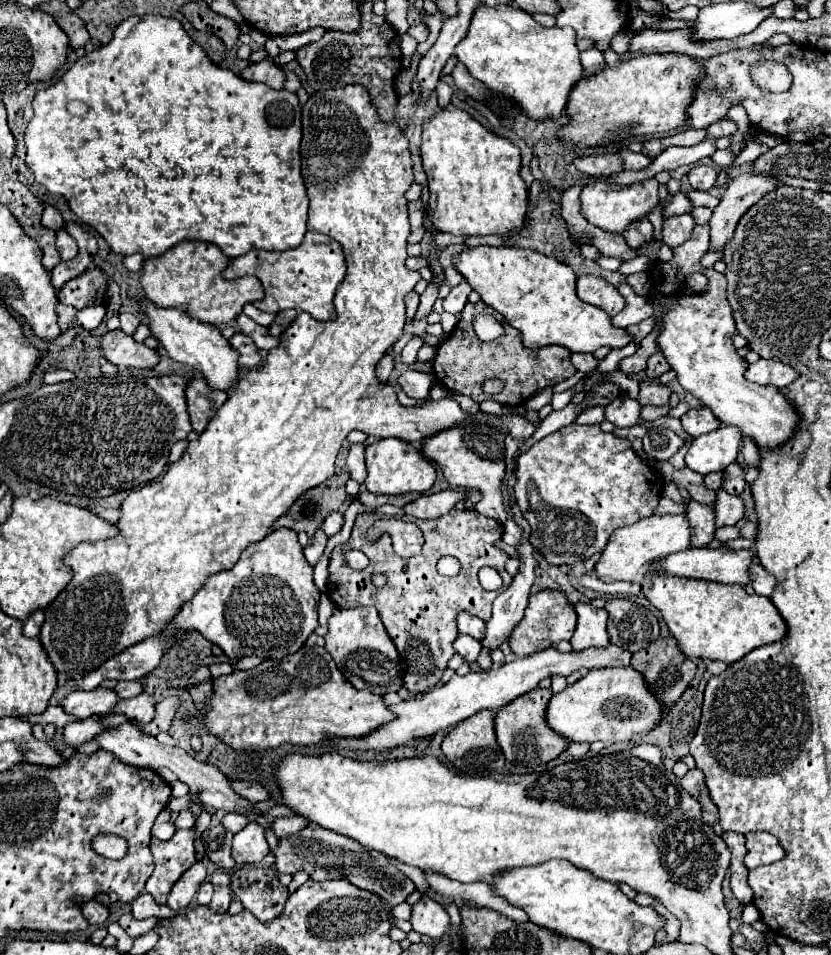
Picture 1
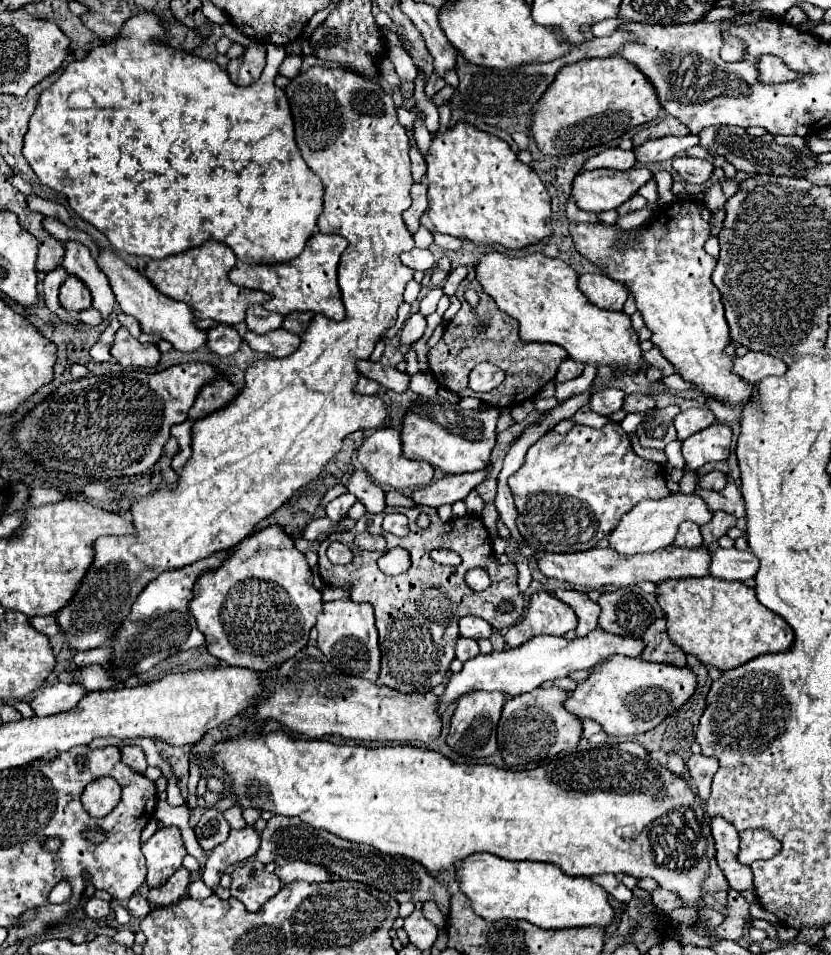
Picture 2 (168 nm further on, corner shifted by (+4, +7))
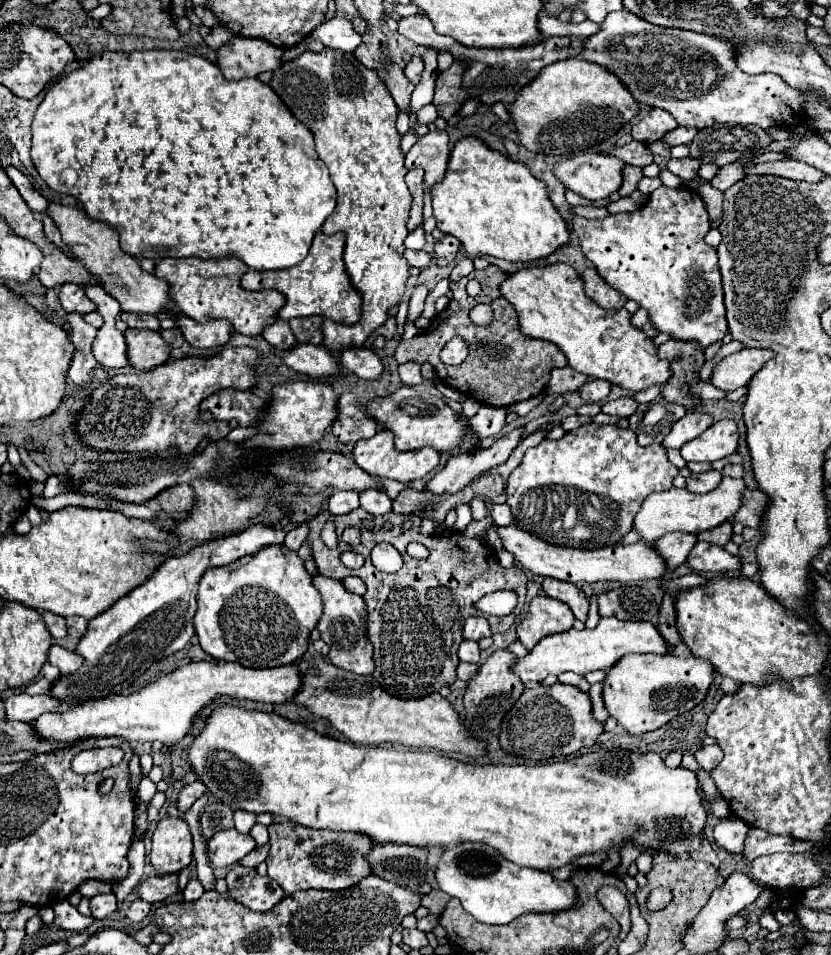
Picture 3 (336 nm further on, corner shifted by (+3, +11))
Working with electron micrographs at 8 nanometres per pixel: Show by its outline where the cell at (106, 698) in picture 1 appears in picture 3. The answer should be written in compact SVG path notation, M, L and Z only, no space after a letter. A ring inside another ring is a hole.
M13 695L5 699L5 719L7 721L25 721L31 723L43 713L53 713L57 711L61 701L49 695Z

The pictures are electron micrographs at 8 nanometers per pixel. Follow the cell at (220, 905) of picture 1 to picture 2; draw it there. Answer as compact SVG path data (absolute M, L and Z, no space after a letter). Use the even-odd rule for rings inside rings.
M246 825L244 829L232 829L230 837L208 855L208 861L206 861L204 873L202 873L204 883L210 889L216 889L220 885L220 883L216 883L220 879L220 875L230 865L236 865L238 861L246 861L246 859L254 857L258 847L260 847L260 833L252 825Z

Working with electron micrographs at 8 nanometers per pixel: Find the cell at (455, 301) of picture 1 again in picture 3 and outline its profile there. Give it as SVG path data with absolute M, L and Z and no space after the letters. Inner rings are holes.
M461 259L457 265L455 265L455 269L451 271L451 281L459 281L461 277L467 277L469 273L473 271L473 261L471 259Z

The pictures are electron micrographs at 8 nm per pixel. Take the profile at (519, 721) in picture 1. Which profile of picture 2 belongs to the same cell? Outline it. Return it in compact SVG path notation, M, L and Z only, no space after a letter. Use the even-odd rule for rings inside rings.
M536 687L534 691L506 701L498 723L498 747L508 765L526 765L538 759L550 759L564 749L576 747L582 735L582 723L578 717L572 717L562 709L564 697L568 697L568 691L558 687Z

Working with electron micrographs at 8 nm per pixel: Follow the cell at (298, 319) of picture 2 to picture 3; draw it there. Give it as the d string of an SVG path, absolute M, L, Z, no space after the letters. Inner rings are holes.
M301 317L301 319L291 319L289 327L299 343L323 343L323 317Z

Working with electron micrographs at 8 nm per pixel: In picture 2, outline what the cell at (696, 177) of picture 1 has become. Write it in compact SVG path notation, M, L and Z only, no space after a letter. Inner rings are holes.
M676 157L674 159L674 169L682 175L686 183L694 185L704 185L712 177L712 163L704 159L694 159L694 157Z

